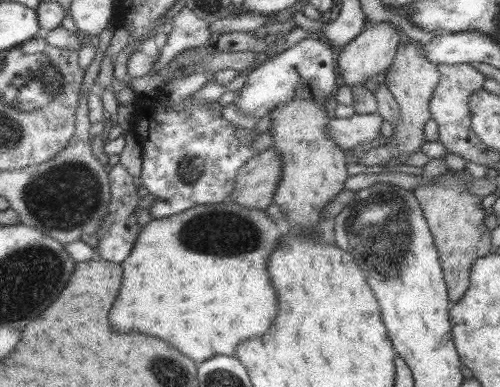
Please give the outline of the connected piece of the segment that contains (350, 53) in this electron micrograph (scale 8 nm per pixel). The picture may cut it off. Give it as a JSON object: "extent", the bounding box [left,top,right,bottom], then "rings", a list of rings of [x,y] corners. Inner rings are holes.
{"extent":[336,22,400,85],"rings":[[[387,22],[375,23],[371,28],[364,28],[359,35],[343,47],[337,57],[336,67],[345,85],[361,85],[366,79],[374,80],[376,75],[386,71],[400,43],[399,35],[396,34],[397,30],[395,26]]]}

